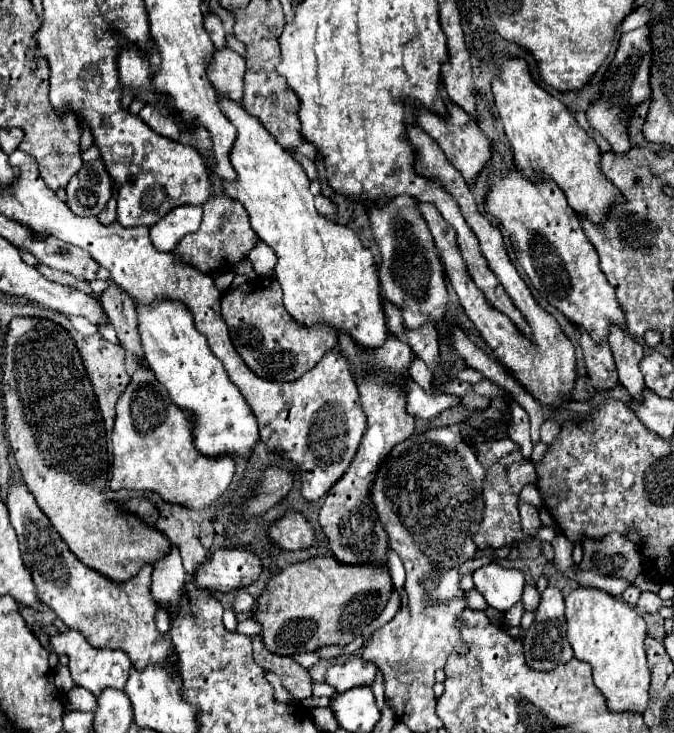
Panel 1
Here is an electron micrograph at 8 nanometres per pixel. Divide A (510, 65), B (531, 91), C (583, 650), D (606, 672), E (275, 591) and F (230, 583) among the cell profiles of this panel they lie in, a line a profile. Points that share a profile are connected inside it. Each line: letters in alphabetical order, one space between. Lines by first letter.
A B
C D
E
F

